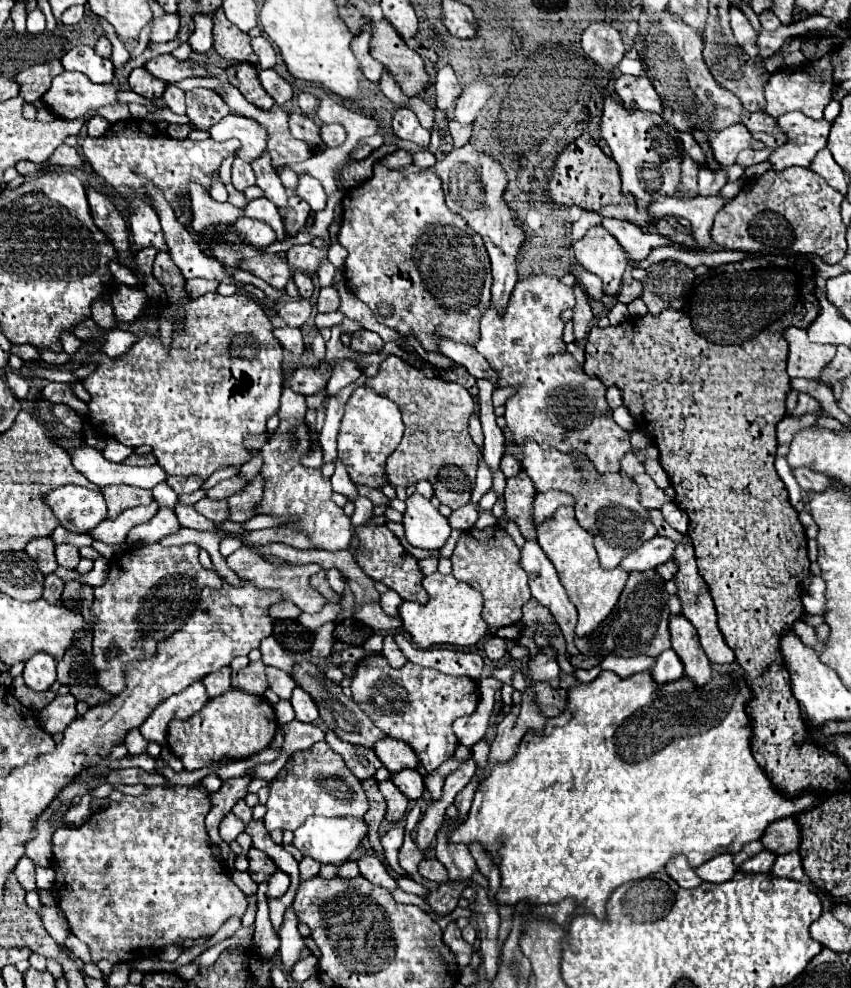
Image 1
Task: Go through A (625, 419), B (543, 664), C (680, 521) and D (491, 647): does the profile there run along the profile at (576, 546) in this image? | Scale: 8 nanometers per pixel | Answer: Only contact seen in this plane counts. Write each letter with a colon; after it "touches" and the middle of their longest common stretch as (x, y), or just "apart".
A: apart
B: apart
C: apart
D: apart

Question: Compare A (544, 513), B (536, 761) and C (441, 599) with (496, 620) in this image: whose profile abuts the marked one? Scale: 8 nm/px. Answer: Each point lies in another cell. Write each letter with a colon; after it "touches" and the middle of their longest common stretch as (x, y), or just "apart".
A: apart
B: apart
C: touches (478, 591)

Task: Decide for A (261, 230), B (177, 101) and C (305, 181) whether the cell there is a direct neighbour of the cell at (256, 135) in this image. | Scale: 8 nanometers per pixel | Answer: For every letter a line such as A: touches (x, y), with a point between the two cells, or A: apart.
A: apart
B: apart
C: apart

